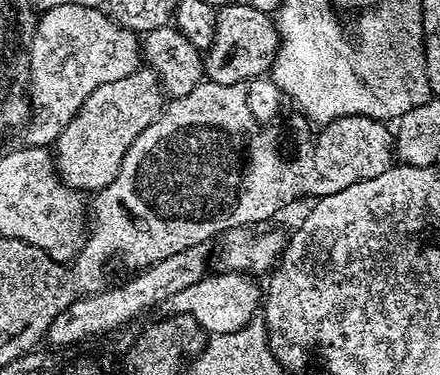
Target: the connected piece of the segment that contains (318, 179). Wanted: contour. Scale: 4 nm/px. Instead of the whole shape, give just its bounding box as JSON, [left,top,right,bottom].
[307,116,395,197]

